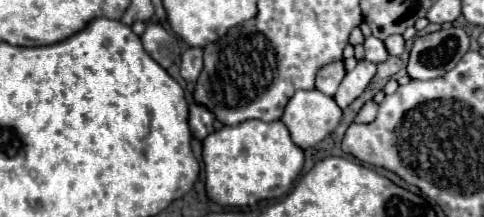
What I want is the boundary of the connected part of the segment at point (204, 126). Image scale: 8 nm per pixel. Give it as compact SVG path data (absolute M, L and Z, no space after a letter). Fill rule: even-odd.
M200 103L190 105L190 129L192 129L196 139L202 141L206 135L210 135L214 131L212 123L214 123L214 113L212 111L208 111Z

